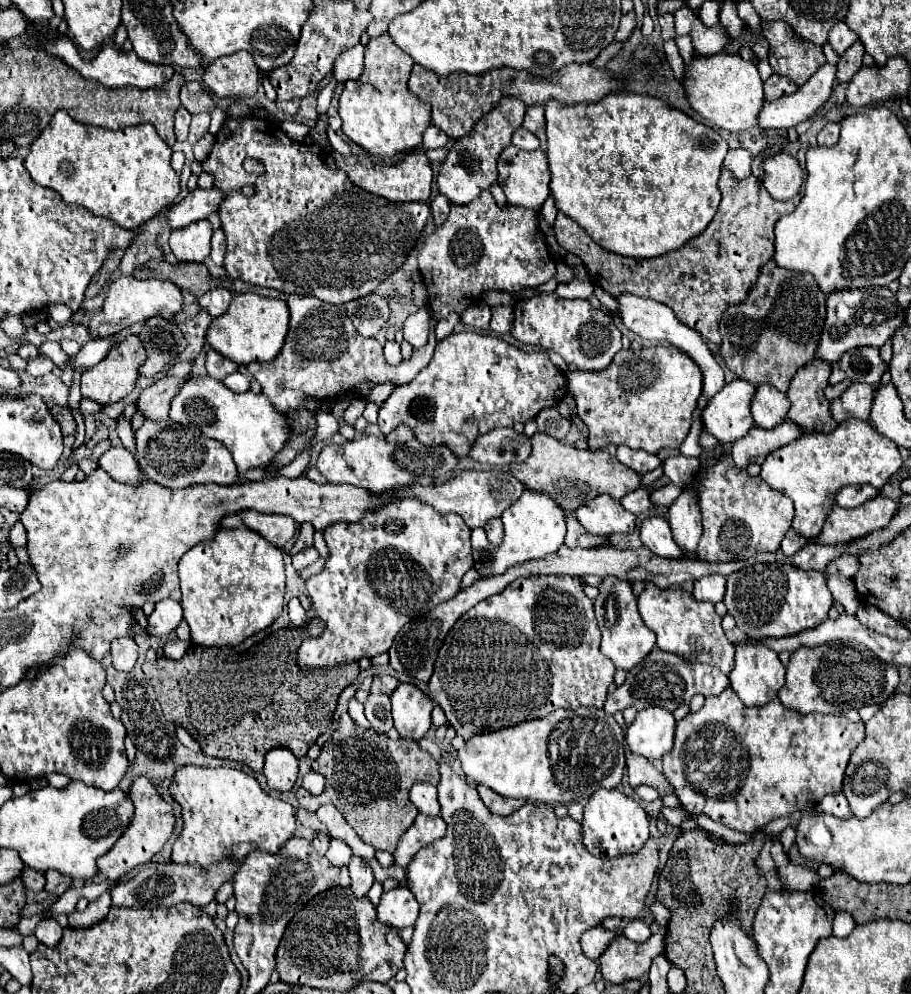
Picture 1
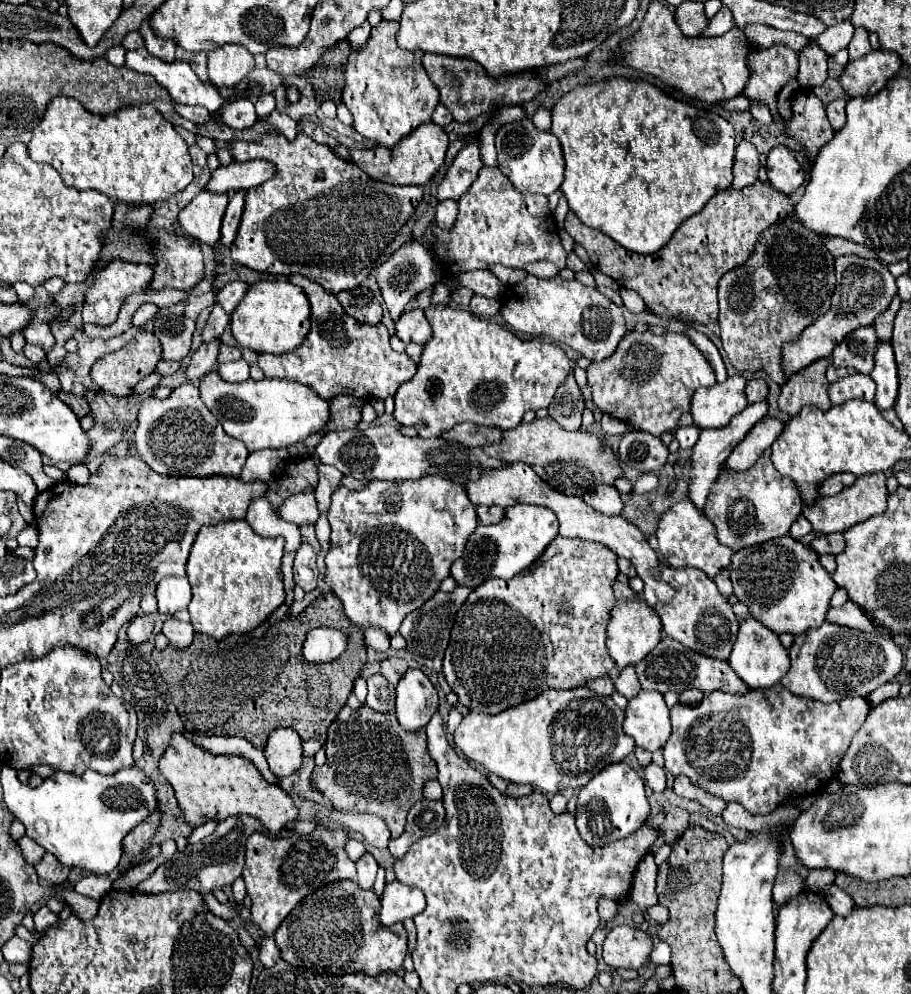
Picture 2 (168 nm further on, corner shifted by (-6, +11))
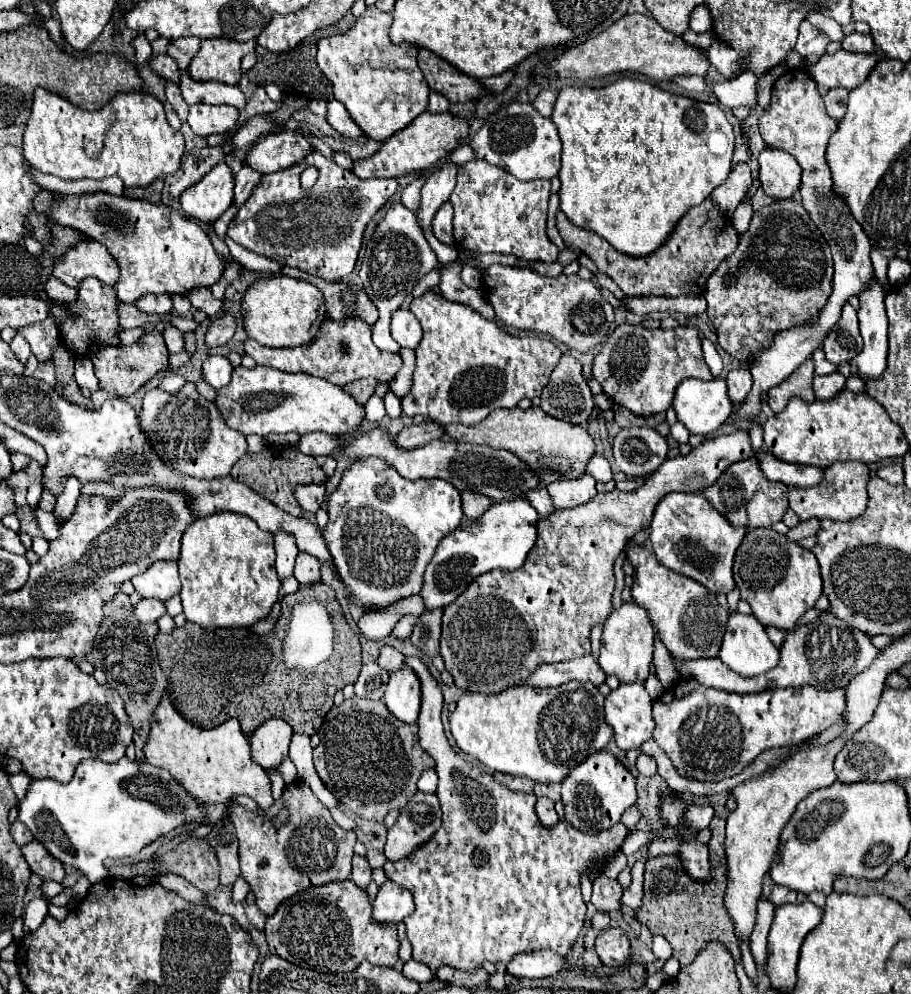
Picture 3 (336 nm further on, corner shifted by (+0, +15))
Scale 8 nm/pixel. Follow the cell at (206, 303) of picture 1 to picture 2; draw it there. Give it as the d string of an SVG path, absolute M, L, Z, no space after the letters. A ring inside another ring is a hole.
M240 280L228 282L226 286L222 286L222 288L216 292L216 302L226 310L226 314L232 314L234 308L238 306L238 302L242 300L246 288L248 288L248 284L246 284L246 282L240 282Z

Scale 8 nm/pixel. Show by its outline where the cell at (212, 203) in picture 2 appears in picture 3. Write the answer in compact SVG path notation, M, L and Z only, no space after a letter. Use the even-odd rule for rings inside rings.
M226 162L214 166L206 176L202 176L202 180L198 180L198 184L192 184L180 196L180 204L182 204L184 214L190 218L198 218L200 222L216 220L224 210L230 208L232 200L234 200L234 176L232 176L232 170Z

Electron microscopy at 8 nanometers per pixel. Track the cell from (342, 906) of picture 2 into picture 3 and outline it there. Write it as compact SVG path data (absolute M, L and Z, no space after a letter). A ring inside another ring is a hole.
M352 880L308 888L286 898L278 910L268 916L264 932L270 954L318 972L350 972L358 968L362 960L374 966L394 966L398 962L400 942L396 924L374 922L368 894Z

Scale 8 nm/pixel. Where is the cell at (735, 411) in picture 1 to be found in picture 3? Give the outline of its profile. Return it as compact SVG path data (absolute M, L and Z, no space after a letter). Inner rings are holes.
M690 378L678 384L672 408L678 422L682 422L688 432L710 434L728 420L732 402L726 394L726 382L722 378L714 378L710 382Z

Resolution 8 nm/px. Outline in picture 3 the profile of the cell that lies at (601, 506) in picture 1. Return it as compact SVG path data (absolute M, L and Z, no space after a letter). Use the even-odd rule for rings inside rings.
M586 476L574 480L556 480L546 486L556 508L574 508L590 502L596 496L596 480Z

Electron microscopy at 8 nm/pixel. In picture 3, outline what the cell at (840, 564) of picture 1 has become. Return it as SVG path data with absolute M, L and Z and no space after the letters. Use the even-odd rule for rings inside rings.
M804 520L804 522L800 522L798 526L790 528L790 532L788 532L786 536L788 536L792 542L798 542L798 540L802 540L802 538L806 538L806 536L816 536L818 528L820 528L820 520Z

